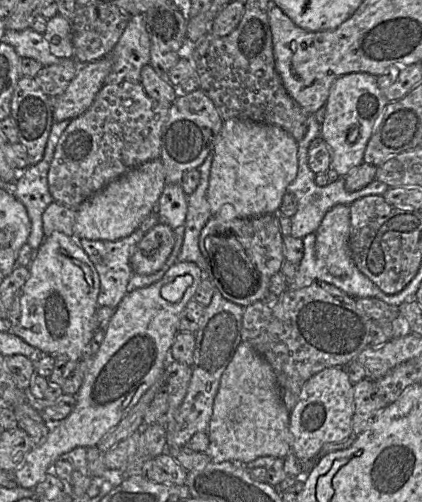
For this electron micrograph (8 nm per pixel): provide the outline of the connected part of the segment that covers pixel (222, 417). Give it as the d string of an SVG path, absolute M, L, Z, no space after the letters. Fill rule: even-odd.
M241 341L221 376L212 417L207 428L209 441L218 447L226 461L248 463L263 456L285 458L292 452L293 447L293 436L289 429L290 414L281 397L275 373L269 362L248 342Z

